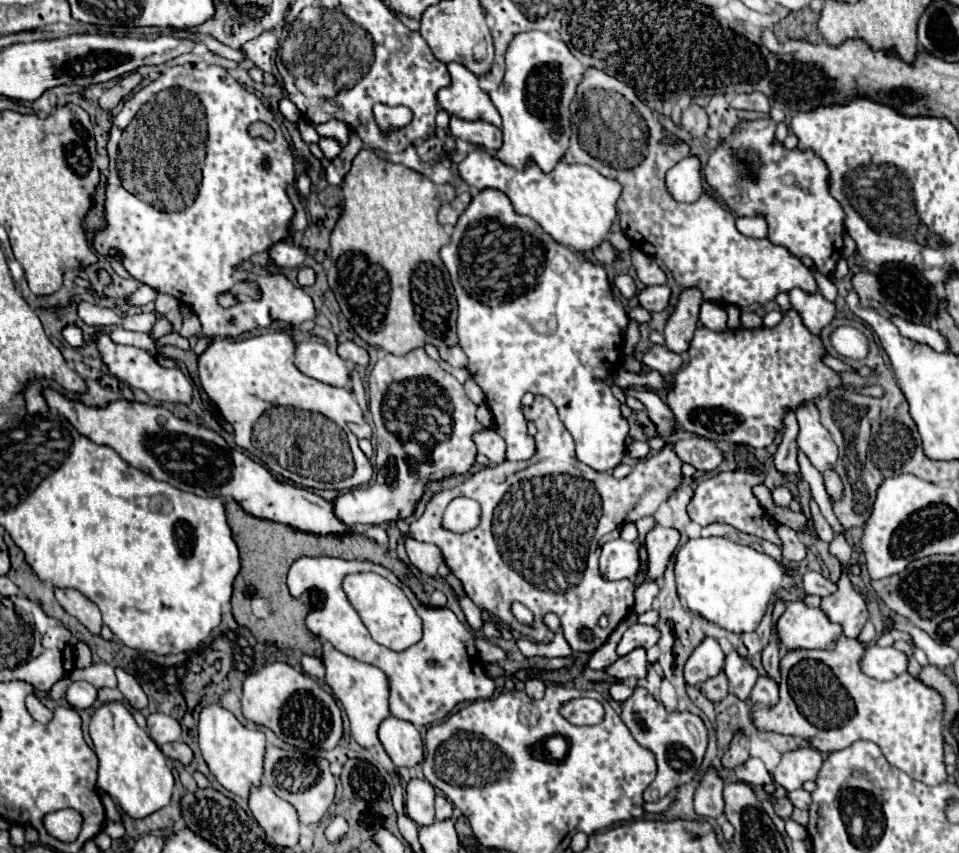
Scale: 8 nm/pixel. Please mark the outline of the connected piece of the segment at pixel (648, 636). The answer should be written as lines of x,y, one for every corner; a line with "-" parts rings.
632,624
620,644
618,644
618,656
624,656
628,652
632,652
634,648
644,648
648,650
650,646
654,646
660,638
660,630
656,626
646,626
646,624

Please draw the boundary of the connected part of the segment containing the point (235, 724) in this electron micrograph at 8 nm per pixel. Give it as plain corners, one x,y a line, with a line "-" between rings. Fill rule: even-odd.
208,704
200,712
198,722
198,742
200,752
212,772
212,776
232,794
240,798
250,796
250,788
254,784
260,784
262,778
262,756
266,746
266,736
260,730
250,730
242,726
236,716
222,708
220,704

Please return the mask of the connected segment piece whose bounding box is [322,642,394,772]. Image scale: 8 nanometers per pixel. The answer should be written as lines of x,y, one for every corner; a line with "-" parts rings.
324,642
324,656
322,662
326,666
326,684
332,688
334,696
342,702
348,720
350,720
350,732
354,736
354,740
366,748
368,752
372,752
372,756
388,770
394,772
394,764
388,758
388,754
384,752
380,740
378,740
378,724
390,716
388,710
388,684
386,684
386,676
382,670
372,668
370,664
358,662
346,654
342,654
340,650
336,650
330,642

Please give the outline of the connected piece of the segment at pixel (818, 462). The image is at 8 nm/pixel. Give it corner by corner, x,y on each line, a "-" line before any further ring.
812,400
802,402
796,410
796,418
800,424
798,448
822,472
830,498
834,498
834,500
840,498
842,496
842,482
834,474
834,464
838,460
838,446
834,444
832,434
820,424
816,404

